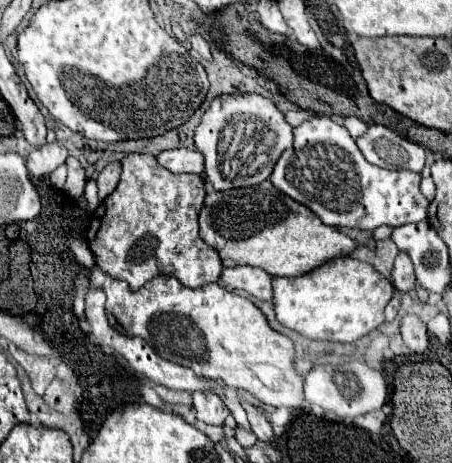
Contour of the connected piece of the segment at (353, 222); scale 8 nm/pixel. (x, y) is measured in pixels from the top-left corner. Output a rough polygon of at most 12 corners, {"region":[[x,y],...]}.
{"region":[[331,117],[295,129],[269,181],[333,227],[427,217],[419,173],[367,163]]}

